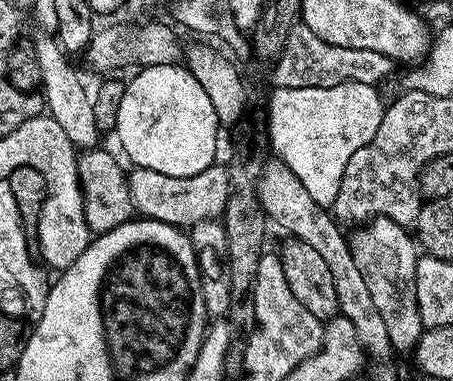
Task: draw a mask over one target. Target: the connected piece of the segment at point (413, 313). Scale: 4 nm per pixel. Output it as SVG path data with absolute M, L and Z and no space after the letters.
M374 218L353 230L356 231L350 234L352 259L354 264L358 264L358 272L362 272L362 280L366 280L366 288L374 300L374 308L378 308L378 316L382 316L386 324L386 332L390 336L393 351L415 351L416 342L426 328L418 316L416 299L418 246L413 235L389 218Z

